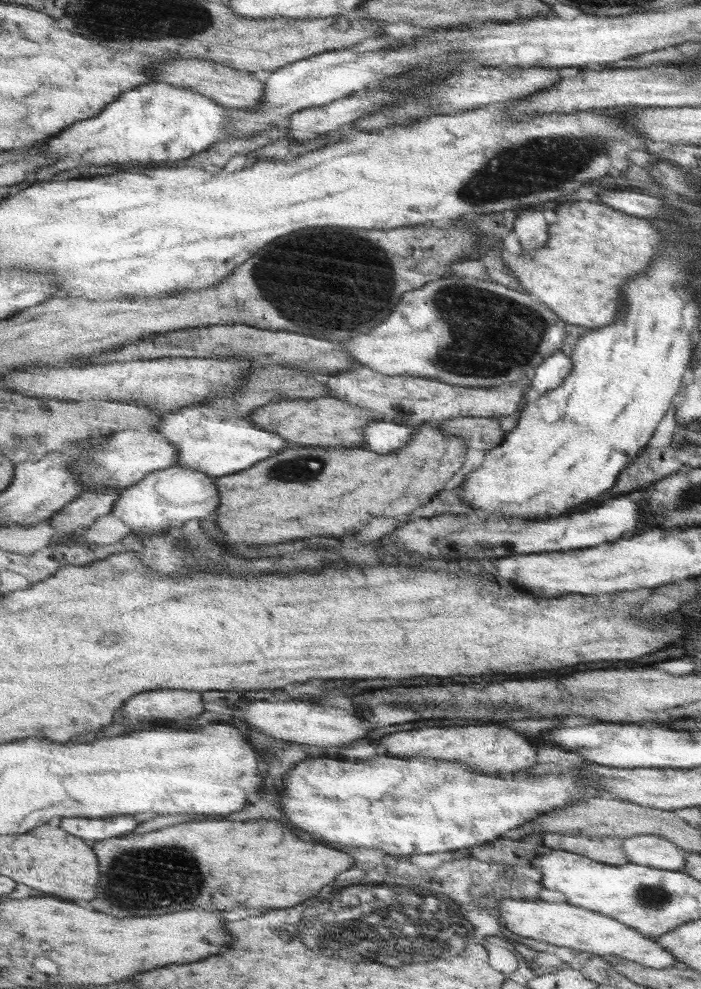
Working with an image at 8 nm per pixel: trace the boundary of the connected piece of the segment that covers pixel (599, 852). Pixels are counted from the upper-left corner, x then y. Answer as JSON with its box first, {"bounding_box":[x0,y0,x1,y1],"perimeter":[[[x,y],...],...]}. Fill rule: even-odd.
{"bounding_box":[544,833,628,865],"perimeter":[[[544,833],[544,844],[554,851],[574,852],[611,865],[628,864],[627,852],[620,837],[591,837],[570,833]]]}

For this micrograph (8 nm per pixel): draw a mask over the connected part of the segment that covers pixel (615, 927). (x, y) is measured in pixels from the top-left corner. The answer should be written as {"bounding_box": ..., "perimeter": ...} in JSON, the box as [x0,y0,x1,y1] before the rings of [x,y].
{"bounding_box":[500,900,679,969],"perimeter":[[[504,900],[500,916],[508,930],[526,937],[545,940],[555,946],[564,946],[580,952],[616,955],[624,961],[636,962],[655,969],[675,967],[679,961],[664,949],[655,937],[646,936],[632,926],[600,912],[594,912],[568,903],[544,900]]]}

